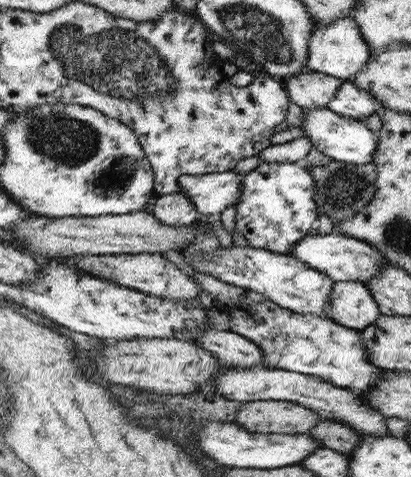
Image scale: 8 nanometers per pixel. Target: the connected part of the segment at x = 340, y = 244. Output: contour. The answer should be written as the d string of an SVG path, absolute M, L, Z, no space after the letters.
M331 233L327 235L315 234L305 236L293 244L293 251L287 253L295 259L299 259L305 265L311 265L313 269L319 269L321 273L328 274L335 283L339 281L359 281L365 282L375 276L375 272L381 273L381 268L393 266L375 247L367 245L361 239L353 239L341 233Z

